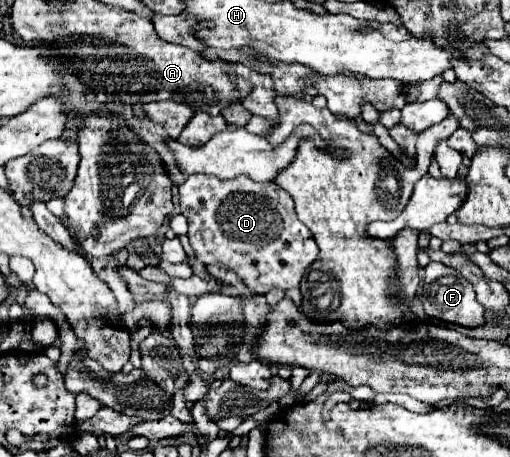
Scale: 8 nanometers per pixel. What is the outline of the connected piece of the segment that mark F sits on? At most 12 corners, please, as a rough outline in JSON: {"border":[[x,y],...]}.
{"border":[[441,262],[425,268],[429,316],[465,328],[485,324],[471,282]]}

